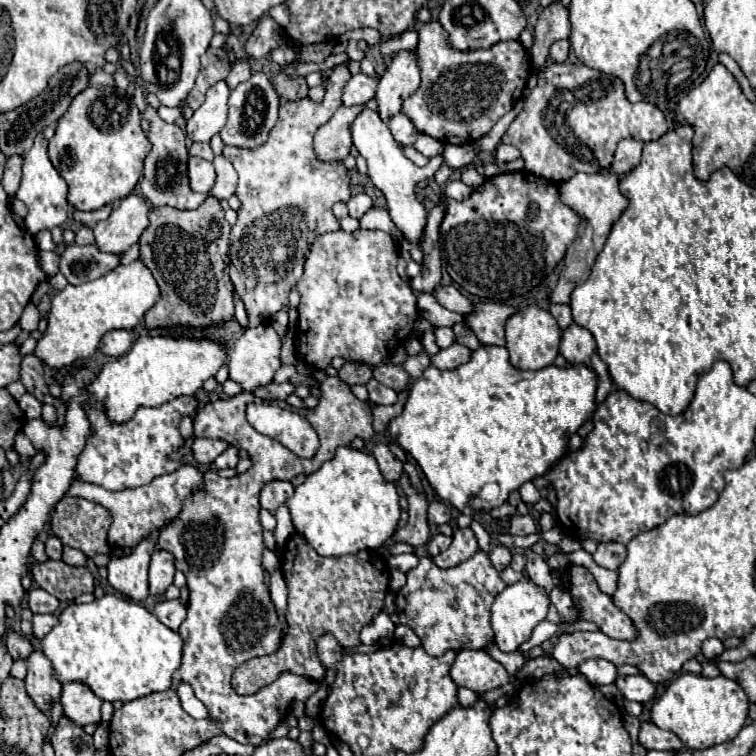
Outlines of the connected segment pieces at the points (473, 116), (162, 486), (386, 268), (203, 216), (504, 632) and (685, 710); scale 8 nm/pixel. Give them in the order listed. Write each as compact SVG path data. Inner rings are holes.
M430 21L418 29L418 65L422 83L404 103L404 113L412 119L420 133L442 143L470 143L486 135L492 125L506 115L522 95L532 73L530 59L520 41L500 41L492 49L460 51L448 43L448 33L438 21Z
M182 465L180 469L176 469L174 473L162 475L152 479L148 485L136 487L136 489L124 489L120 493L112 493L106 491L104 487L92 485L92 483L84 483L80 479L76 479L68 491L68 495L72 497L84 497L88 501L100 503L102 507L106 507L112 515L112 525L108 531L108 545L112 549L122 549L122 547L136 547L152 529L160 529L166 523L170 523L172 519L178 517L184 499L202 485L202 473L192 467L192 465Z
M340 229L334 233L324 233L316 239L306 259L304 275L296 285L296 289L300 291L298 355L304 359L304 363L326 369L334 357L346 357L350 361L360 361L374 367L382 361L388 361L390 349L406 341L418 317L416 295L408 287L408 283L400 279L396 263L398 245L384 231L358 229L354 233L346 233Z
M204 201L194 211L180 211L174 207L156 207L150 211L150 225L140 237L140 259L152 271L160 285L160 301L146 313L146 327L208 327L212 323L228 321L234 315L234 287L228 277L228 247L230 247L230 225L224 219L224 211L218 201Z
M520 579L512 585L508 585L502 593L496 595L496 601L492 605L492 629L496 635L496 645L500 651L516 651L522 643L526 643L532 635L532 629L546 619L546 613L550 609L548 591L540 585L536 585L530 579Z
M682 673L666 687L664 695L654 701L652 723L676 733L690 749L708 749L732 741L740 733L748 719L748 707L750 699L740 683L724 675L708 679L694 673Z

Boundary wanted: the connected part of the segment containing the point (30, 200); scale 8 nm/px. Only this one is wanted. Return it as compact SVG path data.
M44 127L42 133L36 137L32 149L24 155L24 173L22 173L22 183L18 193L14 195L16 199L24 201L28 207L28 217L24 219L26 229L36 235L42 229L52 229L62 225L68 219L68 185L64 177L54 169L54 165L48 159L48 139L54 135L54 127Z

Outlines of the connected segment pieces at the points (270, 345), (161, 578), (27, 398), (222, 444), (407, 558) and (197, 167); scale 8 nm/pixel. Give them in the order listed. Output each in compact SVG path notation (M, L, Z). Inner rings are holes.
M258 325L244 331L244 335L230 347L228 351L228 367L230 367L230 379L238 381L244 391L254 391L254 387L268 385L276 373L280 363L280 347L282 339L274 331L272 325Z
M160 549L152 555L150 561L150 593L152 595L162 595L168 585L172 585L176 567L174 567L174 557L172 553Z
M24 393L24 395L20 397L18 405L20 405L20 409L26 413L28 419L38 419L40 413L42 413L42 403L40 403L36 397L32 397L30 393Z
M194 439L192 443L194 459L200 465L212 465L212 461L226 449L228 449L228 443L220 439Z
M413 553L391 556L389 559L390 568L400 570L403 573L407 573L410 569L416 567L418 563L419 559Z
M190 157L188 175L190 175L190 187L198 193L208 193L216 183L214 165L200 157Z

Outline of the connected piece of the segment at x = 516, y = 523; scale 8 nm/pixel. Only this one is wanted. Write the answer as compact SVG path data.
M514 515L508 532L512 535L529 535L536 533L536 522L530 515Z

